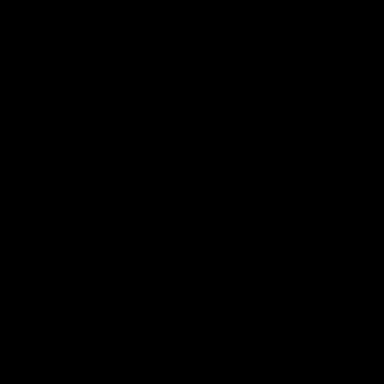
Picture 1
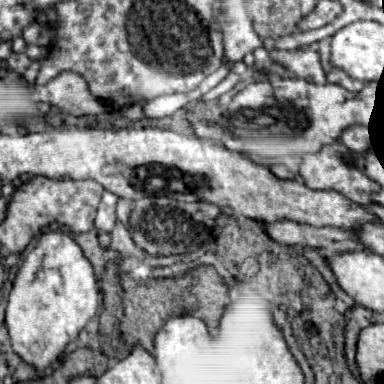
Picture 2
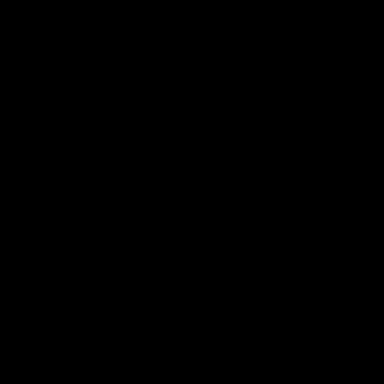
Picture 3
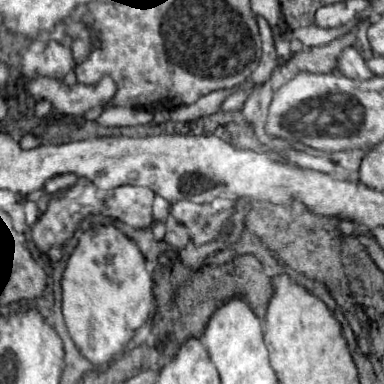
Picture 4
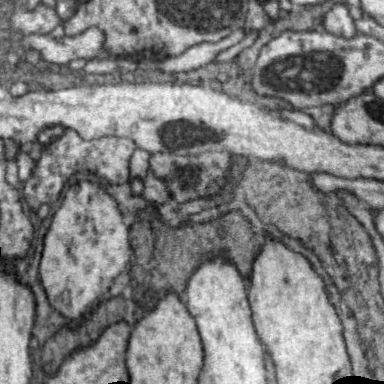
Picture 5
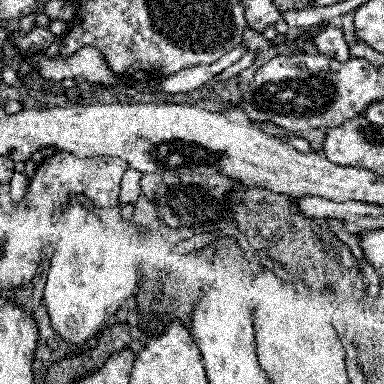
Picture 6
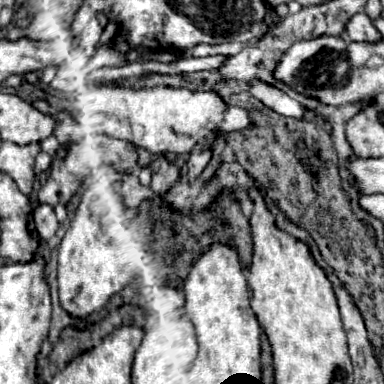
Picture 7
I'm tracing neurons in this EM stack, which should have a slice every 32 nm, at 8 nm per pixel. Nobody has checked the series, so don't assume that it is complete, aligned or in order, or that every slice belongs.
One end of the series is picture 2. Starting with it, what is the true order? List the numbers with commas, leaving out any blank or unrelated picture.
2, 6, 5, 4, 7

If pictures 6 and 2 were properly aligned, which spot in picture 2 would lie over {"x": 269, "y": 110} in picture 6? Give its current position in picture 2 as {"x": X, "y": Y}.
{"x": 246, "y": 135}

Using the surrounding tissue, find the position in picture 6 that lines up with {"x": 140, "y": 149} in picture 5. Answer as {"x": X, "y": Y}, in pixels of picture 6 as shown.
{"x": 134, "y": 168}

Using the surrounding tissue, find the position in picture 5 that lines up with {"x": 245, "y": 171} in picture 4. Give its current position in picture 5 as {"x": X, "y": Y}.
{"x": 237, "y": 123}

